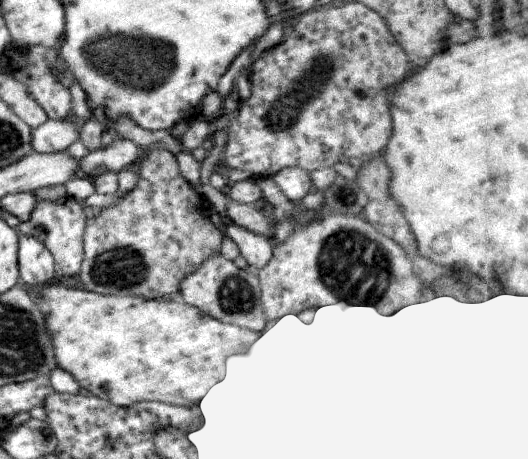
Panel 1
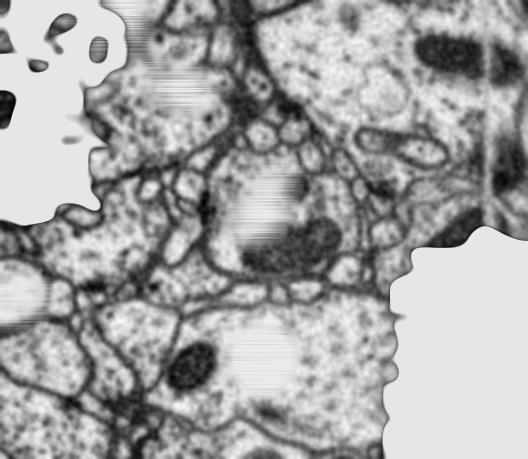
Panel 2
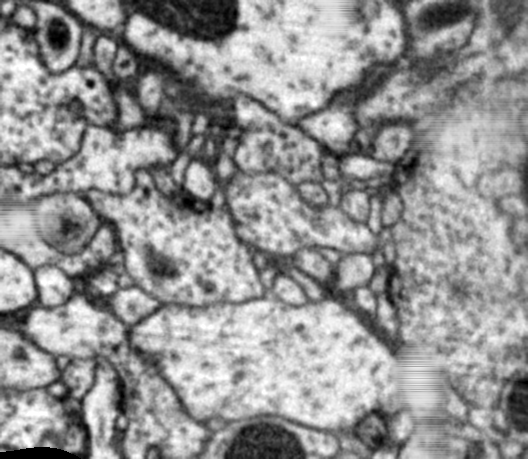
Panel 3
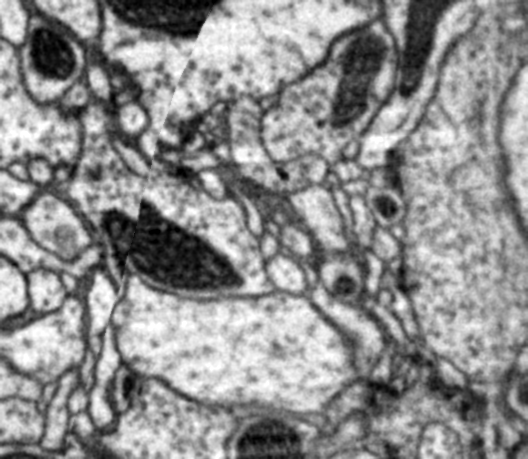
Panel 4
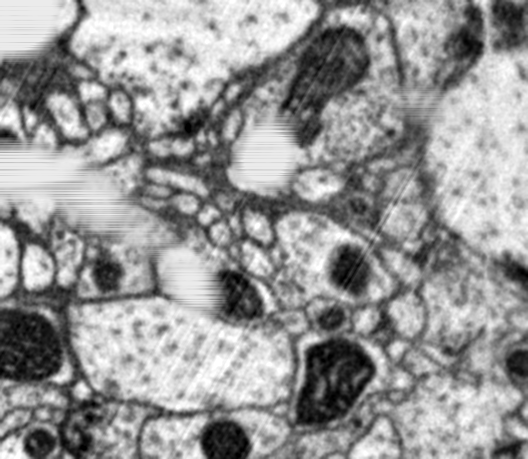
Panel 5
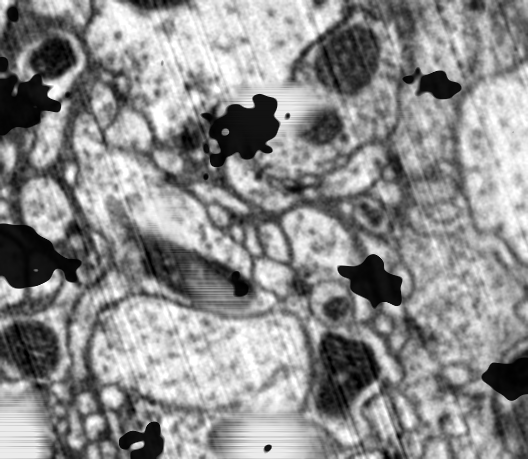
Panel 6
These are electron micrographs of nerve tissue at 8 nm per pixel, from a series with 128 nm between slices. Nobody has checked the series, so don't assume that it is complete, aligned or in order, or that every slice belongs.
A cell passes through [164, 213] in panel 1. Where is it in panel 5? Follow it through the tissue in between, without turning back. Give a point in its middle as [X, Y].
[125, 268]

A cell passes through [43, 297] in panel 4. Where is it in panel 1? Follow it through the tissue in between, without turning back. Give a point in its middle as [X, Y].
[34, 264]

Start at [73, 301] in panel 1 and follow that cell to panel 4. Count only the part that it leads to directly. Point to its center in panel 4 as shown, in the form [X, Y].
[276, 351]

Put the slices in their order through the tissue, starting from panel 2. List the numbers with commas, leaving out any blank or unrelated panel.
2, 3, 4, 6, 5, 1

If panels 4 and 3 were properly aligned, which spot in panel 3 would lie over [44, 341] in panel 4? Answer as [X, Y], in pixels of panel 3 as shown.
[48, 330]

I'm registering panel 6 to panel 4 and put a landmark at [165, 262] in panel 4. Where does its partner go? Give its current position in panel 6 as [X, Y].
[161, 273]

